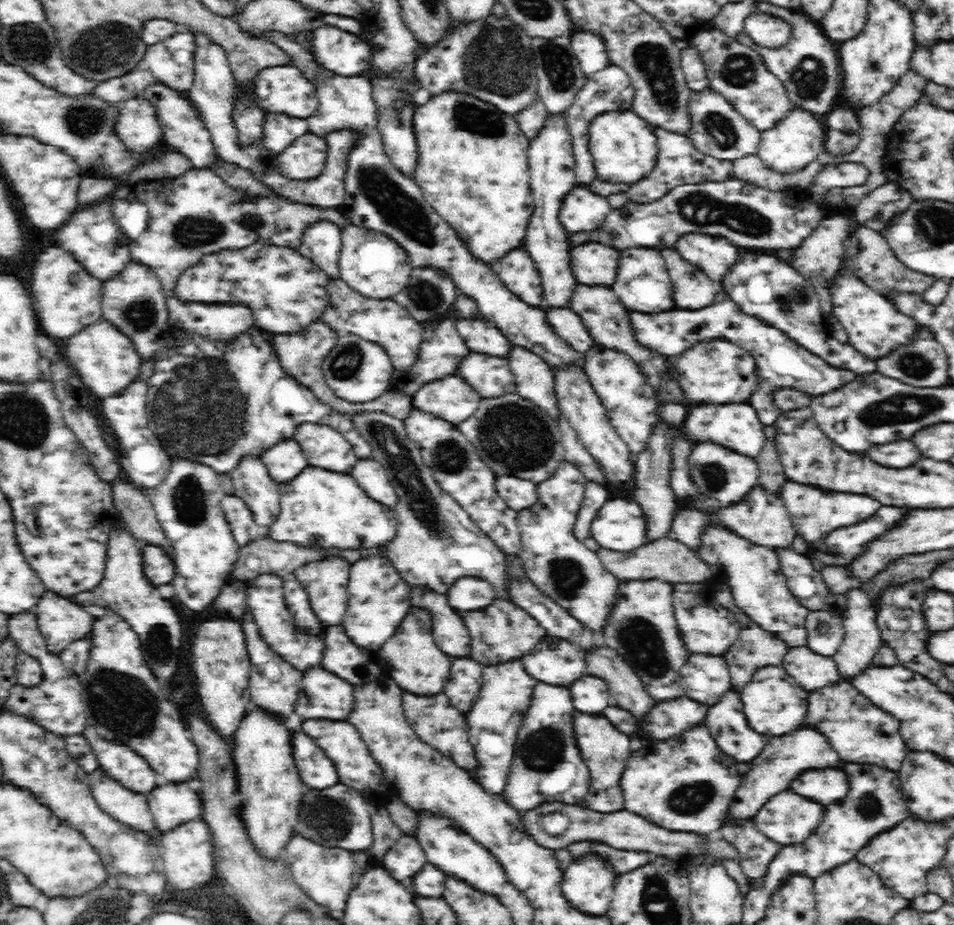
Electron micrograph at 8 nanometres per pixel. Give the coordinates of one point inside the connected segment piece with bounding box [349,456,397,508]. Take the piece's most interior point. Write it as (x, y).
(371, 475)

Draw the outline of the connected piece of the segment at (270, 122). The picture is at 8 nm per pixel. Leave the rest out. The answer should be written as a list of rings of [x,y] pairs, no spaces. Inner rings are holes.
[[[273,112],[267,113],[263,127],[264,145],[278,154],[299,136],[309,132],[309,124],[305,118]]]

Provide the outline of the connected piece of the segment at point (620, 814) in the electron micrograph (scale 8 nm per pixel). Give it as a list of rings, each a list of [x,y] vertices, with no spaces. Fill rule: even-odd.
[[[550,802],[540,804],[538,808],[534,808],[528,812],[522,812],[522,821],[526,825],[526,831],[538,841],[538,844],[544,845],[546,848],[560,849],[568,848],[572,843],[580,842],[580,840],[594,840],[604,842],[614,848],[620,850],[646,851],[655,857],[665,857],[670,861],[678,861],[682,856],[703,857],[703,860],[717,862],[726,875],[734,878],[740,885],[742,896],[744,896],[749,887],[749,879],[746,877],[740,861],[738,859],[725,859],[711,857],[708,848],[706,848],[706,835],[696,832],[674,831],[674,829],[666,829],[654,824],[652,821],[636,816],[630,811],[622,810],[612,813],[594,812],[588,808],[582,808],[578,804],[562,804],[562,802]],[[562,811],[562,814],[570,817],[570,826],[568,830],[564,830],[564,834],[560,836],[550,836],[542,828],[541,818],[549,812]]]

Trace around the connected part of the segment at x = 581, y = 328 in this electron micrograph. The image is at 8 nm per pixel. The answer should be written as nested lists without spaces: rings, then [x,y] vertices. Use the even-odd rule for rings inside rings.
[[[550,308],[547,310],[549,324],[566,342],[578,352],[586,352],[595,345],[589,329],[582,318],[572,309]]]

